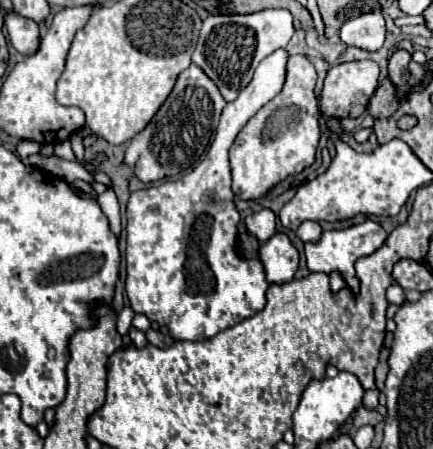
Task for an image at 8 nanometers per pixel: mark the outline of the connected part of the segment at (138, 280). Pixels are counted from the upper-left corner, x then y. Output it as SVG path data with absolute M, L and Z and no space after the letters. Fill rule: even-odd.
M276 50L258 64L252 82L240 92L236 100L226 104L220 116L216 138L206 158L199 160L191 171L178 179L169 179L162 184L142 188L130 194L126 206L128 236L124 250L126 294L136 314L144 314L148 320L166 326L168 332L174 336L174 340L208 340L218 332L258 314L266 306L266 292L270 284L264 278L264 264L260 262L260 258L248 260L238 252L240 214L234 204L234 194L230 188L232 180L230 180L228 150L238 132L242 130L242 126L282 90L286 60L288 54L284 50Z

